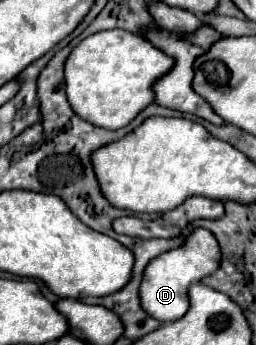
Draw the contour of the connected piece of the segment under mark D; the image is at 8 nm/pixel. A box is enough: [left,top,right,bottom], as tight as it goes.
[140,228,220,322]

